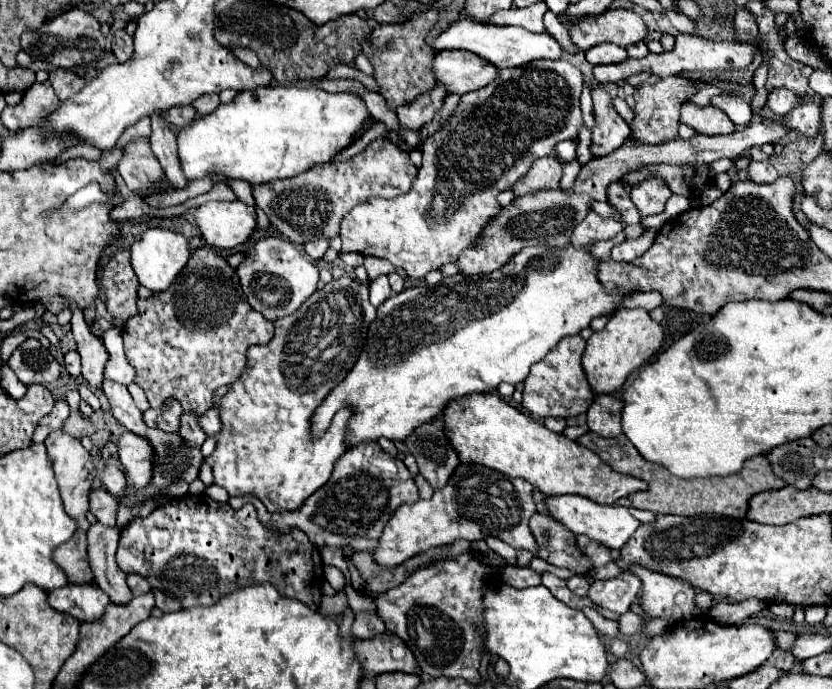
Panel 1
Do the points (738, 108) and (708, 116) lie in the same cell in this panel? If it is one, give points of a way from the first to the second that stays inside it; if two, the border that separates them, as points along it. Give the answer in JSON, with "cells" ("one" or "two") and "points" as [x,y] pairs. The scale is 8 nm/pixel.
{"cells":"two","points":[[711,104],[722,109],[722,111],[724,111],[724,113],[726,113],[726,115],[730,117],[730,119],[734,122],[734,125],[737,127]]}

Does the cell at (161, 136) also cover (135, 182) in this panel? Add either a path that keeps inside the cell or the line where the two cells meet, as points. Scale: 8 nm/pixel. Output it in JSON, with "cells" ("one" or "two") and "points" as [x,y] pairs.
{"cells":"two","points":[[149,138],[152,153],[154,153],[156,159],[158,159],[158,161],[160,162],[166,181]]}

